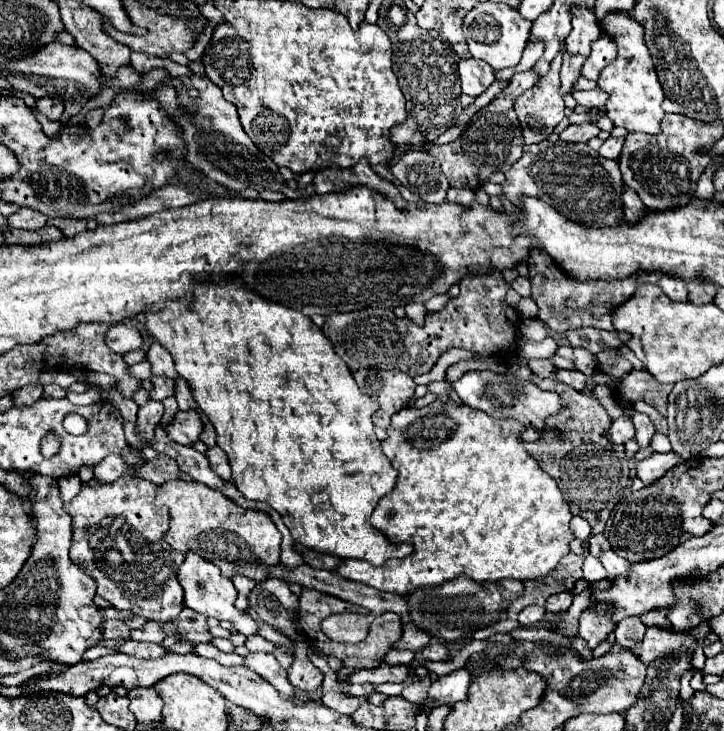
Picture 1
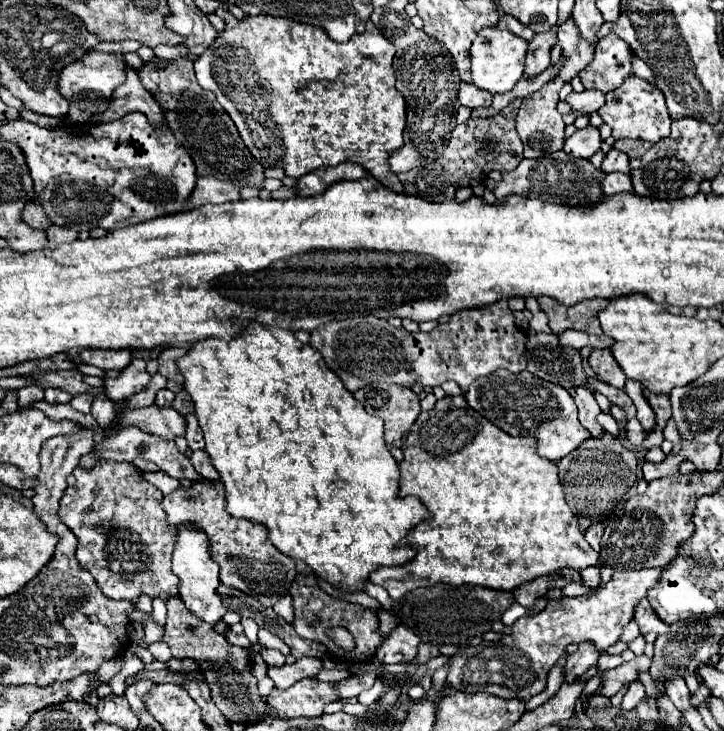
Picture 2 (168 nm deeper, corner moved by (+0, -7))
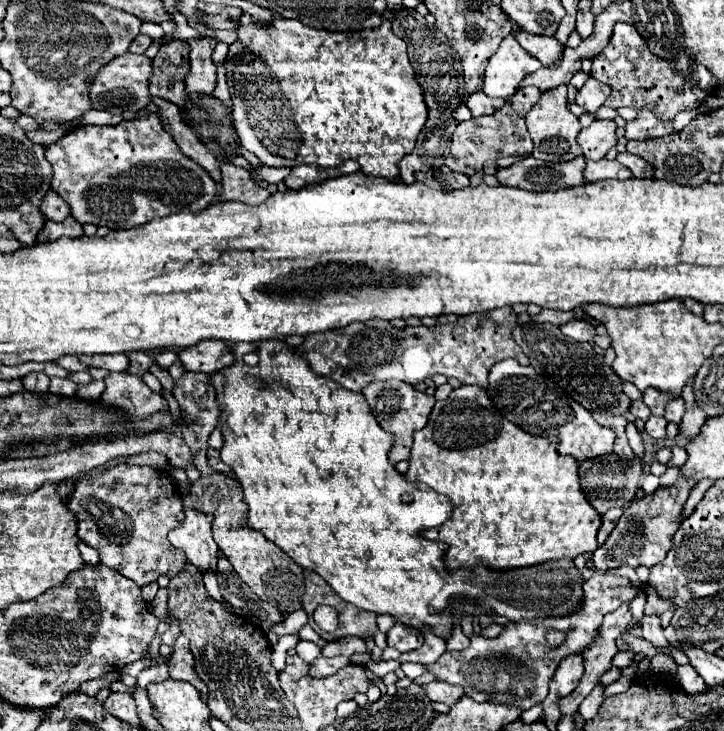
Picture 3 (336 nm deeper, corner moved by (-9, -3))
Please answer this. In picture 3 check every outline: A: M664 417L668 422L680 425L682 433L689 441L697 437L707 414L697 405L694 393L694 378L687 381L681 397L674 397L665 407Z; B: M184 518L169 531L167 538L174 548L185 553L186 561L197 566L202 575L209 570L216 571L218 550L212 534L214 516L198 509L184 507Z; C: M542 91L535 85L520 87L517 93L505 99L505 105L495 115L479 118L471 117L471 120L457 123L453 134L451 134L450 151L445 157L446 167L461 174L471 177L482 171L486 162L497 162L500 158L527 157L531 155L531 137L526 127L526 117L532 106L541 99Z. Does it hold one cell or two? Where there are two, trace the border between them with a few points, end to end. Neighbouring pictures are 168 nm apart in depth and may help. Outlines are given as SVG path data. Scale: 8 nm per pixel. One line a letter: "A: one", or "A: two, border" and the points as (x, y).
A: two, border (679, 397), (685, 405), (685, 411), (680, 424)
B: one
C: one

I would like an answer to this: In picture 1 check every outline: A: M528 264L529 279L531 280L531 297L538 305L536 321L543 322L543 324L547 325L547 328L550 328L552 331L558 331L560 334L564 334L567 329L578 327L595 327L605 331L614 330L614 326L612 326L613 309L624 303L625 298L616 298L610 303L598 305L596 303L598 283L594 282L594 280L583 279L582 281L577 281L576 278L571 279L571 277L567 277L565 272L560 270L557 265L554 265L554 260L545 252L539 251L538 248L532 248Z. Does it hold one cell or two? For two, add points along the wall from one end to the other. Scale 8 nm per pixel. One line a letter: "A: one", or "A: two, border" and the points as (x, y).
A: one

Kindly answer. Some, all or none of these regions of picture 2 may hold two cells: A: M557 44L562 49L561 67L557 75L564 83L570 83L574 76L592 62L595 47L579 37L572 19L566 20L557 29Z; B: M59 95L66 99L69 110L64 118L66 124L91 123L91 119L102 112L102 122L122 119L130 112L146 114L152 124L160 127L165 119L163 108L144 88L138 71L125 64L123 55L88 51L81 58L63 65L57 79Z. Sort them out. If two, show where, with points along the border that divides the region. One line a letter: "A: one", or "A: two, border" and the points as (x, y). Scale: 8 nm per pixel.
A: one
B: two, border (125, 64), (123, 66), (125, 78), (112, 91), (104, 112)

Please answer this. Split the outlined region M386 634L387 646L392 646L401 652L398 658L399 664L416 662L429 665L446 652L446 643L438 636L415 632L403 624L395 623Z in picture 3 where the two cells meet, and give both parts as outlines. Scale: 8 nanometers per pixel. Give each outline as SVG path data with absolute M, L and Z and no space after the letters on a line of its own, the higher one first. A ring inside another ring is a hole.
M403 624L395 625L387 633L387 646L397 649L399 652L408 652L420 648L423 644L423 634L410 630Z
M430 633L423 634L424 642L420 648L416 650L411 650L408 652L402 652L398 658L399 664L404 664L405 662L423 665L429 665L435 662L443 652L446 652L446 643L438 636L431 635Z

